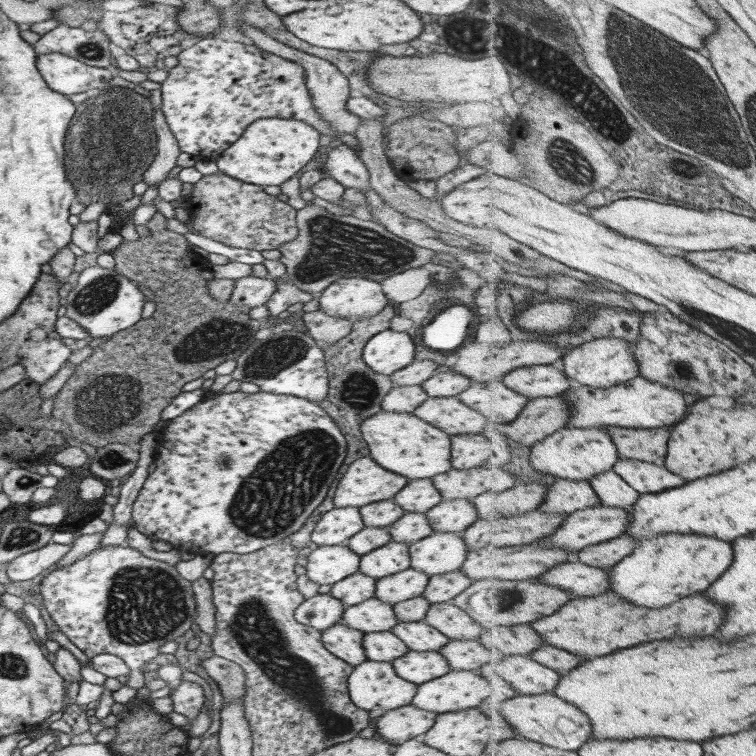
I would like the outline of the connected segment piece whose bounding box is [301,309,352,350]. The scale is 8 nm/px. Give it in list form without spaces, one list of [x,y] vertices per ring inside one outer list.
[[[317,309],[305,312],[301,317],[306,326],[306,332],[315,341],[321,350],[328,344],[344,338],[351,331],[352,321],[347,318],[331,317]]]

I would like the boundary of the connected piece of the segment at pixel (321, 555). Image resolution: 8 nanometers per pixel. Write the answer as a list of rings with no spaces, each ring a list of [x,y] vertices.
[[[345,544],[318,546],[307,555],[305,576],[312,583],[333,584],[358,571],[359,555]]]

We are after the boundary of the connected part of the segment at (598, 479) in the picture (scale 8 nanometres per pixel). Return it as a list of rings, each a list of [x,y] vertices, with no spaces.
[[[605,471],[589,481],[601,497],[601,503],[609,507],[630,509],[639,500],[640,492],[631,487],[618,472]]]

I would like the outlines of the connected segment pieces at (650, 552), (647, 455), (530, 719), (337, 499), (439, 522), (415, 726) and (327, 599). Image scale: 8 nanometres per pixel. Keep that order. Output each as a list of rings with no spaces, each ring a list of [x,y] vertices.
[[[667,533],[639,541],[633,554],[610,570],[610,590],[635,605],[661,608],[706,590],[722,578],[734,563],[735,549],[729,541],[713,535]]]
[[[607,427],[614,443],[618,445],[620,458],[635,458],[662,464],[669,450],[670,427],[651,429]]]
[[[555,692],[543,693],[538,695],[519,695],[518,697],[509,694],[509,698],[499,698],[497,700],[497,707],[503,712],[503,716],[507,716],[507,721],[511,723],[511,726],[515,728],[515,731],[524,738],[529,740],[540,742],[555,748],[560,748],[563,750],[573,750],[578,751],[594,736],[594,728],[591,726],[590,716],[583,709],[575,706],[563,700]]]
[[[371,457],[349,463],[338,475],[332,496],[333,507],[362,507],[378,500],[391,499],[405,487],[408,479],[380,467]]]
[[[463,499],[442,500],[424,513],[432,531],[460,534],[468,522],[478,517],[473,501],[465,502]]]
[[[409,704],[388,710],[372,726],[376,736],[396,746],[406,740],[420,738],[431,728],[435,717],[433,712]]]
[[[315,593],[296,606],[294,620],[321,632],[341,622],[343,610],[343,603],[331,593]]]

